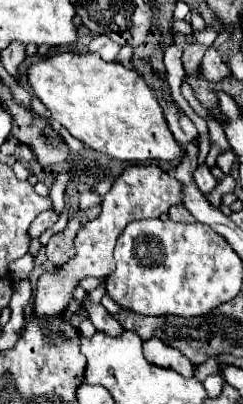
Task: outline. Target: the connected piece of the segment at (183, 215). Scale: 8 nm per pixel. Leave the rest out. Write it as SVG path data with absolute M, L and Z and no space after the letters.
M175 205L175 207L171 207L171 209L169 209L169 217L171 217L173 221L179 221L179 223L191 223L191 221L193 221L193 217L191 217L191 213L185 209L185 205Z

